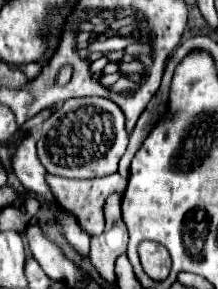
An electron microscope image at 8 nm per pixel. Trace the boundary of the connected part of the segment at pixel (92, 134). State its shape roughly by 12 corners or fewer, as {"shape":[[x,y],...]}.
{"shape":[[103,97],[65,101],[37,141],[69,179],[117,171],[129,133]]}

